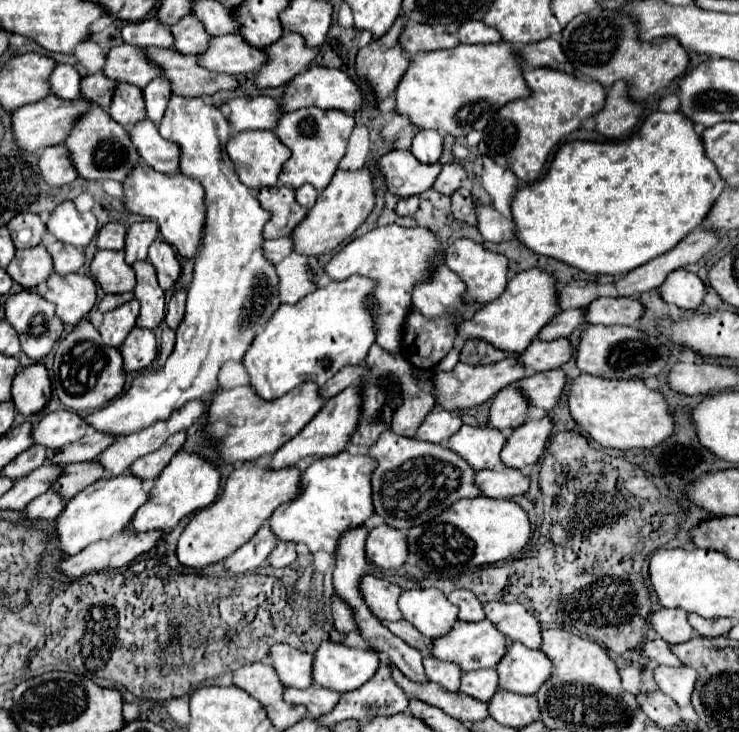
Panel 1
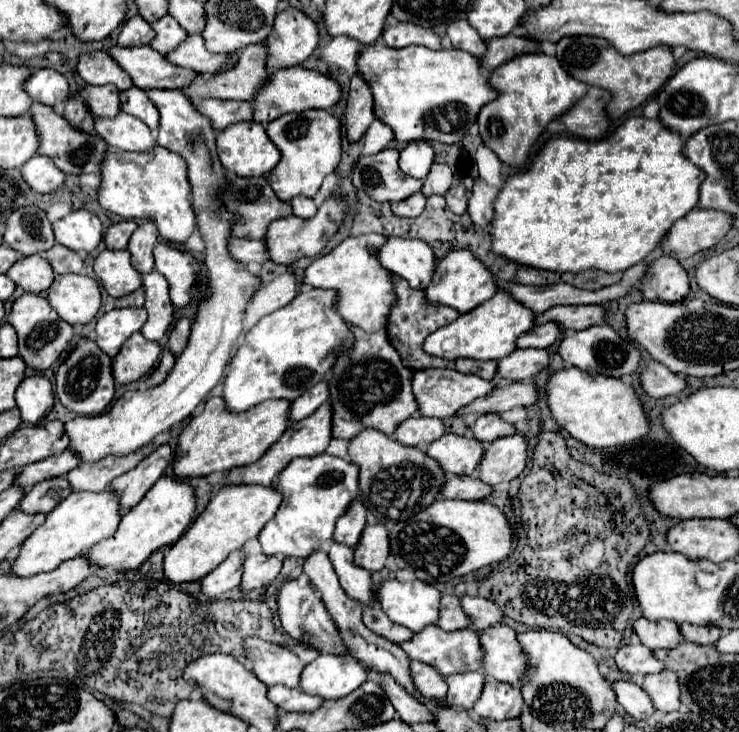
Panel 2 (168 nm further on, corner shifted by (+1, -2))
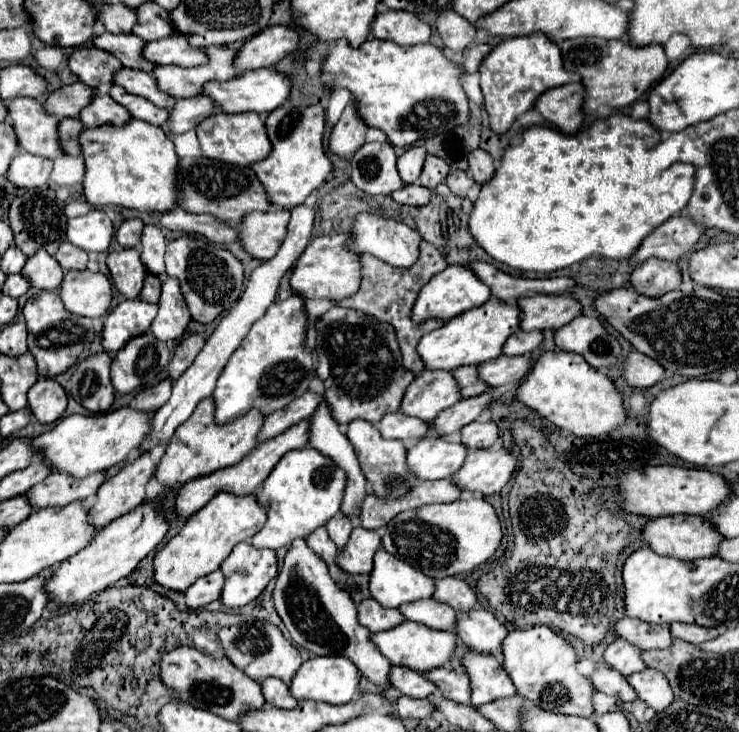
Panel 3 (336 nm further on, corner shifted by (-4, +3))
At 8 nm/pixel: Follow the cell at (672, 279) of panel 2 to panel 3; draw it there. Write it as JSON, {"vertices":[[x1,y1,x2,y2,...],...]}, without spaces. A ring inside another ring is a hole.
{"vertices":[[648,259,630,275,630,285,646,297,660,297,680,287,680,271,676,263,662,259]]}

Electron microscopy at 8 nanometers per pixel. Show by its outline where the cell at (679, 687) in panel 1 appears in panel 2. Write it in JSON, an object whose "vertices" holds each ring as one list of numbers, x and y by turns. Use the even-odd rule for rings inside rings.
{"vertices":[[663,670,659,674,649,674,649,676,645,676,643,688,651,696,655,708,659,712,679,710,679,706,681,706,681,700,679,700,681,686,679,686,677,672]]}

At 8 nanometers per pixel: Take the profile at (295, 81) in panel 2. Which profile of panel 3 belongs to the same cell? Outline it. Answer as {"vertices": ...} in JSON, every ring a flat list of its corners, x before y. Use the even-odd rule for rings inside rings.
{"vertices":[[252,69,252,71,242,71,234,79,228,81,208,81,202,87,202,95,210,97,214,105,224,111,224,113,262,113,268,115,270,111,278,109,282,103,288,101,290,95,290,79,286,75,280,75,278,71,270,69]]}

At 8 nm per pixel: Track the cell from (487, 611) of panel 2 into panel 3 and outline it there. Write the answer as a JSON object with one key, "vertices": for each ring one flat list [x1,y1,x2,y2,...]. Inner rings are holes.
{"vertices":[[458,577,438,579,432,599,450,605,454,611,468,611,478,605,474,591,468,587,464,579,458,579]]}

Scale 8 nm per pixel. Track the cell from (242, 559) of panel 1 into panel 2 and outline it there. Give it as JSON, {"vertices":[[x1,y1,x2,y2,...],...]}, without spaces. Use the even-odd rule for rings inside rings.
{"vertices":[[241,550,231,552,231,556,227,556,227,560,223,560,213,572,209,572,201,580,203,592,211,598,217,598,217,596,225,594,227,590,239,586,241,578,243,578,243,558,245,558,245,552,241,552]]}

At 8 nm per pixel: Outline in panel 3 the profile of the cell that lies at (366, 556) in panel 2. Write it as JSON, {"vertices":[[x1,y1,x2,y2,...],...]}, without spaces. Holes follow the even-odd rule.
{"vertices":[[356,527,350,533,348,543,338,549,336,565,348,575,360,575,372,571,372,555,380,547,380,537,376,531]]}

